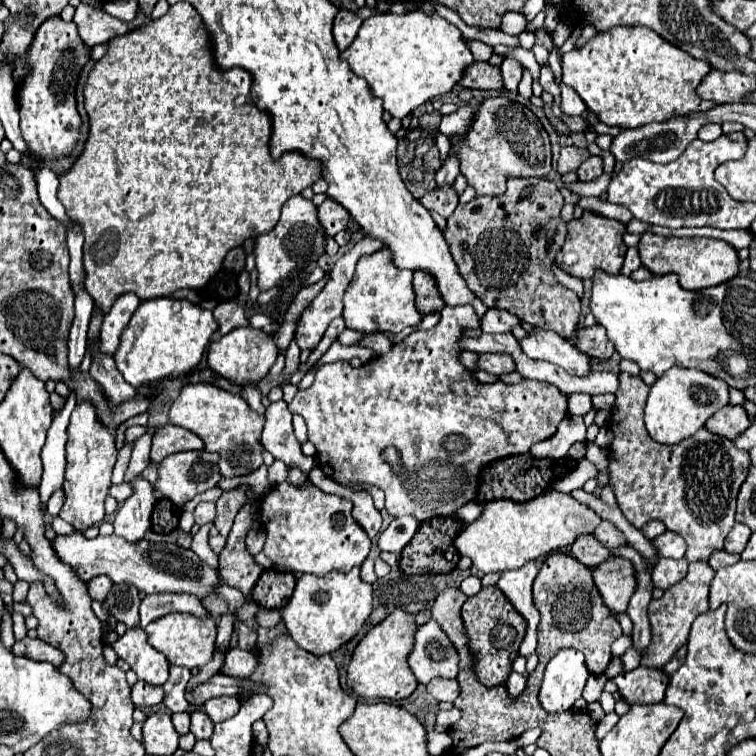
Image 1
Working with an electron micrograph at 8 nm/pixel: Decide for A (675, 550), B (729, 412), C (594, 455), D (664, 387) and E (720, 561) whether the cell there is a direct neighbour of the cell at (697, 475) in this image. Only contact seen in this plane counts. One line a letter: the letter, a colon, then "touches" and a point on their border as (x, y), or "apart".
A: touches (683, 538)
B: touches (717, 434)
C: touches (608, 458)
D: touches (649, 433)
E: touches (713, 551)

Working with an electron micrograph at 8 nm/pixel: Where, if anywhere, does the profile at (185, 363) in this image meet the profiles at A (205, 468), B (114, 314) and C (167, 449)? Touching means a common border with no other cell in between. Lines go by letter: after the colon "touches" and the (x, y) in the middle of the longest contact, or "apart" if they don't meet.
A: apart
B: touches (125, 327)
C: apart

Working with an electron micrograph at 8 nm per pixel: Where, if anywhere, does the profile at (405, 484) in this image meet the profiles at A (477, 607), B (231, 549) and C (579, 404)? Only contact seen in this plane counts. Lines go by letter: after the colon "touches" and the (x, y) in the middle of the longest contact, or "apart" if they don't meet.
A: apart
B: apart
C: touches (567, 404)

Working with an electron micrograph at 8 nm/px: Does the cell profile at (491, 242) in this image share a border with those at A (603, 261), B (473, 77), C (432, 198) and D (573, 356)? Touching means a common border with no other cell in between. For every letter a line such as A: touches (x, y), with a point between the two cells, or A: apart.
A: touches (563, 241)
B: apart
C: touches (452, 212)
D: touches (552, 330)

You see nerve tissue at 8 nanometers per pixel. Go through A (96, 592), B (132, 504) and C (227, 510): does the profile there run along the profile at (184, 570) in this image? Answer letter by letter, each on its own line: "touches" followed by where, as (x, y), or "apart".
A: touches (103, 575)
B: touches (127, 540)
C: apart

